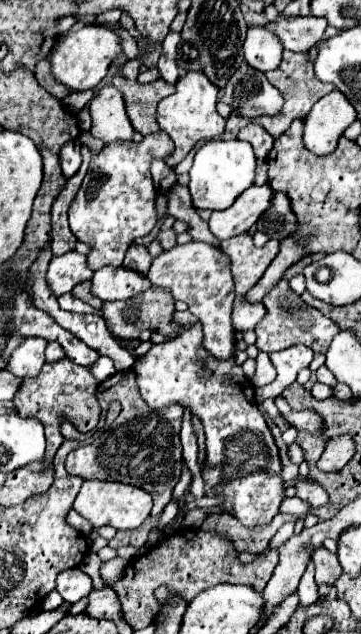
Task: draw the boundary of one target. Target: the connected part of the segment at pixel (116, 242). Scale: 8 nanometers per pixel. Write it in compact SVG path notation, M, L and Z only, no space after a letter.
M165 132L149 134L139 144L137 142L113 142L103 148L101 154L91 158L89 174L85 176L85 182L81 184L81 190L77 192L77 198L73 200L69 208L69 228L75 234L79 242L85 242L91 252L87 254L87 266L91 270L99 270L103 266L121 266L127 248L137 240L147 236L155 224L157 224L157 210L155 210L155 198L151 196L151 160L163 160L173 152L173 142Z

